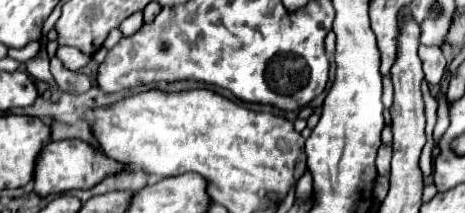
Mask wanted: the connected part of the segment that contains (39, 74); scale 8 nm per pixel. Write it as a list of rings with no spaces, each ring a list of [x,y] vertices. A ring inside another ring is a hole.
[[[46,44],[41,45],[40,52],[26,63],[27,71],[37,80],[43,81],[51,86],[53,93],[58,91],[58,86],[50,73],[49,57]]]

